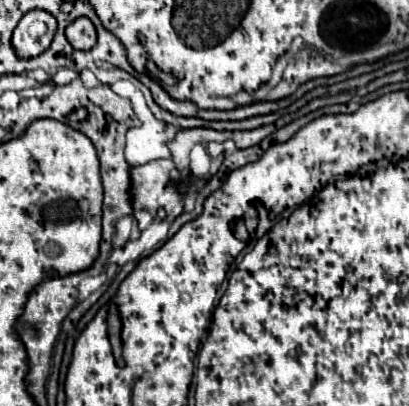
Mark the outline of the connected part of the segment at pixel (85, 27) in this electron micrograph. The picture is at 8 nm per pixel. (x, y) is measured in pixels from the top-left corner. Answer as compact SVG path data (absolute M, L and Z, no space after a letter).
M87 17L75 19L75 21L65 29L65 35L67 35L69 43L71 43L75 49L81 49L81 51L89 51L89 49L93 49L95 43L97 43L97 31L95 31L93 23L91 23Z

